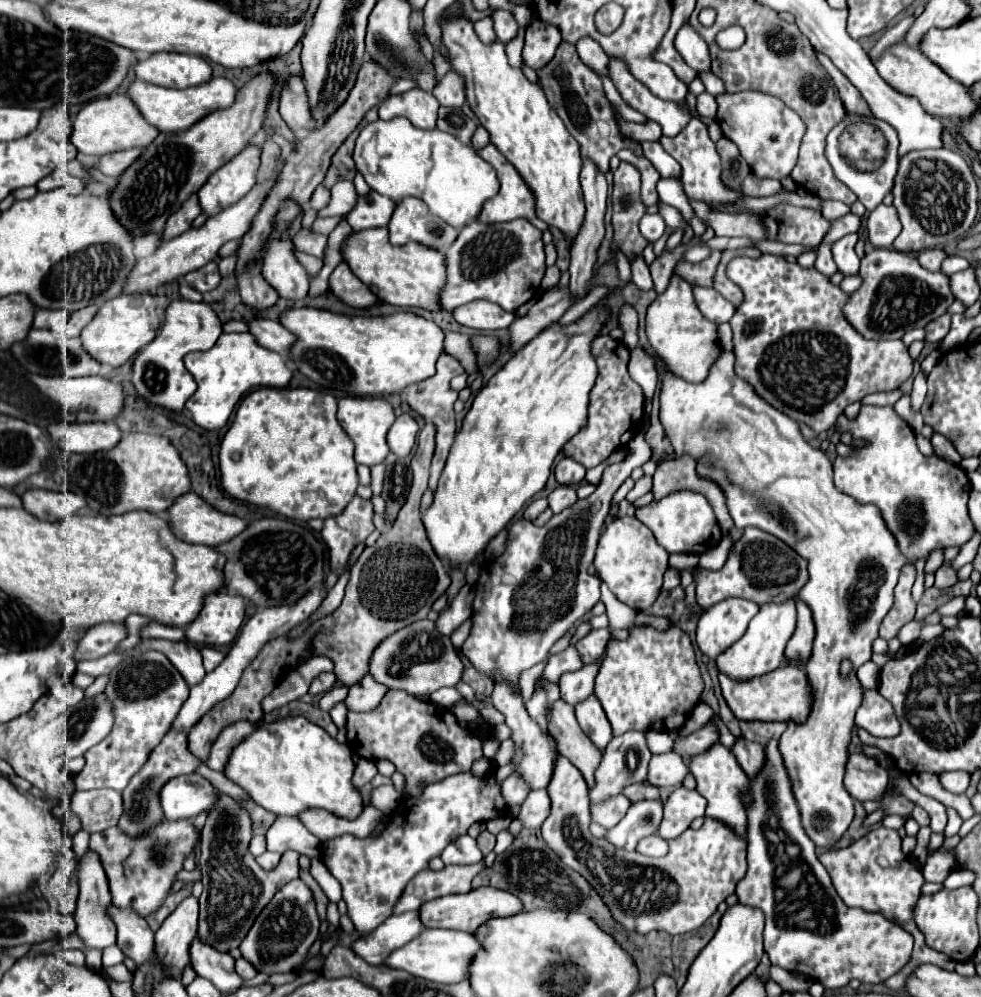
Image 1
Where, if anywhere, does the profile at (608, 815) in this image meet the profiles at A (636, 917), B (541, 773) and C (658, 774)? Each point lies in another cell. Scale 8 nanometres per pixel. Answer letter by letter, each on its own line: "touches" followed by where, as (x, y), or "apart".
A: touches (590, 813)
B: apart
C: apart

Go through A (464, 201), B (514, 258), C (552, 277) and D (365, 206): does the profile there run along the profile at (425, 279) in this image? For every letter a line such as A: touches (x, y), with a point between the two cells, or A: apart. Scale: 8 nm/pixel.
A: apart
B: touches (444, 282)
C: apart
D: touches (370, 228)

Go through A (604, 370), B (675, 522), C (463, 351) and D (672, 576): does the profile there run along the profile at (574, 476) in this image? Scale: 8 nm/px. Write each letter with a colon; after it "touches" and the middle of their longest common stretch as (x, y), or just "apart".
A: touches (577, 460)
B: apart
C: apart
D: apart

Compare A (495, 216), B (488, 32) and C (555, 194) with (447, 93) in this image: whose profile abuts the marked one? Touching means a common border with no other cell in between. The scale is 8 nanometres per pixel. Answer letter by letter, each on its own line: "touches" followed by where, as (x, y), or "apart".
A: apart
B: apart
C: touches (464, 81)

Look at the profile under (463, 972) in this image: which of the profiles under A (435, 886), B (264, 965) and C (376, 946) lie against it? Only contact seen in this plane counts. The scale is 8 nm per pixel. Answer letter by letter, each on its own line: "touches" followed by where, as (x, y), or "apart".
A: apart
B: apart
C: touches (403, 945)

